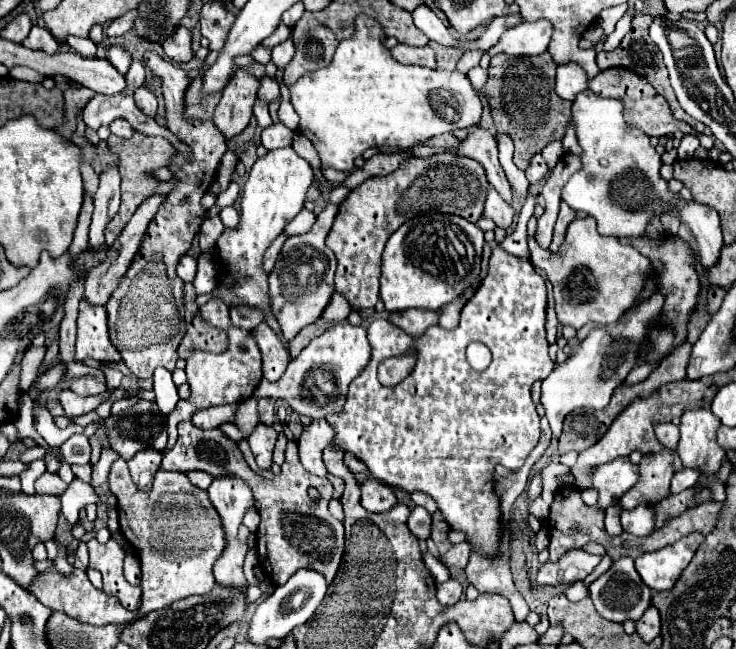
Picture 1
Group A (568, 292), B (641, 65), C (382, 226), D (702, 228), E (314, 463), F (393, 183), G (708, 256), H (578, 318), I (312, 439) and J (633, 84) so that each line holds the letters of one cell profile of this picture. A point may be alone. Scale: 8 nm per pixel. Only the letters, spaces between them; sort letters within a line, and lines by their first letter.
A H
B
C F
D G
E I
J

